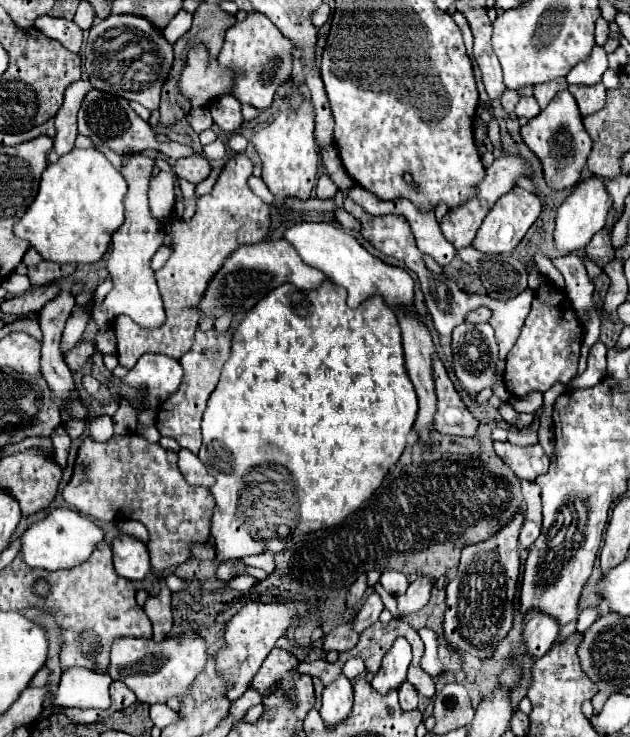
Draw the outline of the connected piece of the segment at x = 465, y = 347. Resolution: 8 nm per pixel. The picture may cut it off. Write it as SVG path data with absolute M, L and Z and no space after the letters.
M462 322L460 326L456 326L454 332L452 332L452 352L454 352L454 374L456 374L456 378L460 380L460 384L464 386L466 392L476 394L476 392L484 390L486 386L492 386L494 394L500 400L510 398L506 386L502 382L498 382L496 374L494 374L494 368L496 368L496 362L498 362L498 344L496 344L496 338L494 338L494 330L488 322L484 322L484 324Z

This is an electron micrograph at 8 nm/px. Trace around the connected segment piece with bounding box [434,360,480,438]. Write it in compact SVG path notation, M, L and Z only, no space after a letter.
M434 360L434 380L436 380L436 394L438 394L438 412L434 416L434 428L440 434L472 438L480 422L464 406L460 394L456 392L440 360Z

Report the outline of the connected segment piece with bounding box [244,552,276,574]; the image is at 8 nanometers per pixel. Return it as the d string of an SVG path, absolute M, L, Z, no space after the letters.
M258 554L258 556L250 556L250 558L244 558L244 564L248 564L248 566L254 566L254 568L262 568L262 570L266 570L268 574L272 574L274 572L274 554Z

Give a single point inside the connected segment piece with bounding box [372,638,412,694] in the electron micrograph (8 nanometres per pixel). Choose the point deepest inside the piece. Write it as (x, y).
(396, 662)

